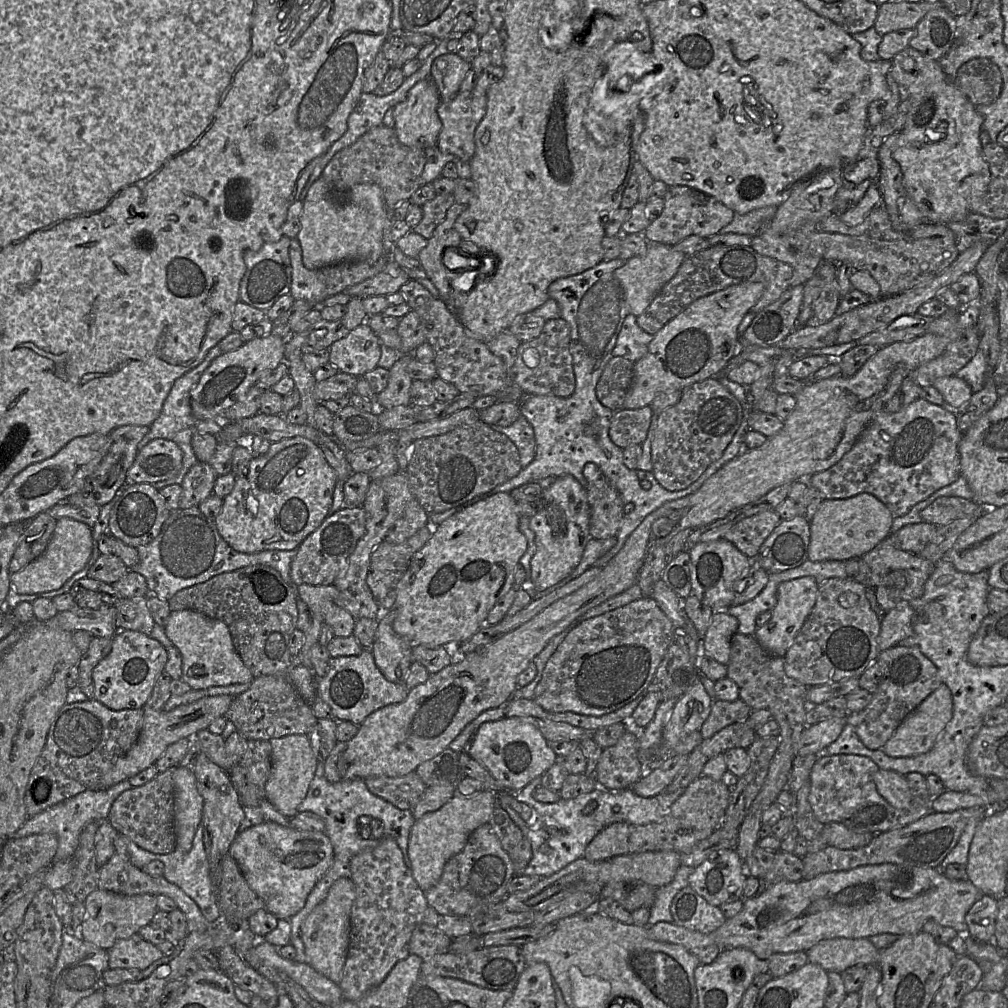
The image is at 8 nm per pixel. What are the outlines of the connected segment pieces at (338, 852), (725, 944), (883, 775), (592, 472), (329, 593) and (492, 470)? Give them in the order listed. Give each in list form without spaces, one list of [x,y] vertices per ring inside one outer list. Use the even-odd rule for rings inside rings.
[[[319,762],[313,780],[310,783],[306,797],[298,806],[298,812],[313,812],[320,816],[325,822],[324,833],[329,837],[334,851],[334,861],[330,869],[318,881],[313,890],[310,892],[304,907],[295,914],[291,919],[291,942],[296,949],[294,961],[307,963],[305,946],[301,936],[301,927],[306,918],[312,913],[328,895],[331,886],[339,878],[351,878],[352,872],[350,862],[353,856],[363,852],[365,849],[376,847],[380,839],[363,839],[360,835],[358,819],[361,816],[369,816],[379,819],[384,825],[384,835],[393,838],[400,847],[406,865],[411,868],[409,860],[408,844],[411,829],[416,821],[412,811],[400,810],[390,802],[372,794],[366,786],[365,780],[356,778],[341,782],[331,783],[325,776],[324,763]]]
[[[879,864],[879,865],[866,865],[860,866],[848,871],[837,871],[821,874],[811,880],[801,880],[797,882],[779,881],[769,883],[767,889],[757,897],[743,899],[742,910],[733,918],[726,919],[726,922],[713,932],[704,934],[697,931],[691,931],[683,927],[677,926],[673,923],[658,922],[655,925],[648,926],[648,936],[658,942],[671,943],[681,945],[687,950],[691,951],[695,948],[703,948],[710,945],[717,945],[722,950],[732,948],[745,948],[752,951],[759,959],[767,960],[773,954],[777,953],[792,953],[792,952],[806,952],[822,940],[833,938],[868,938],[878,934],[894,934],[897,936],[914,935],[922,931],[924,924],[928,921],[934,921],[941,925],[955,929],[959,934],[965,935],[968,932],[966,923],[966,915],[971,907],[979,900],[984,894],[976,887],[970,880],[966,881],[951,881],[948,879],[941,869],[938,868],[923,868],[923,867],[907,867],[896,864]]]
[[[879,769],[873,775],[878,793],[894,808],[913,806],[912,794],[905,776],[891,770]]]
[[[586,463],[583,475],[588,483],[586,493],[590,506],[591,538],[604,540],[617,536],[625,515],[634,509],[634,505],[623,502],[619,492],[596,464]]]
[[[333,584],[297,586],[297,597],[307,605],[310,615],[331,626],[336,637],[348,637],[353,634],[356,620],[337,604],[338,595]]]
[[[479,420],[441,435],[414,440],[406,469],[410,490],[428,513],[439,513],[473,499],[521,471],[517,447],[504,434]]]

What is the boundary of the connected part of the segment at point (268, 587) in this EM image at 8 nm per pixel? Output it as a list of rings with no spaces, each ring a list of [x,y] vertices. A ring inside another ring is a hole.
[[[257,564],[224,572],[178,591],[167,602],[171,612],[189,609],[224,622],[236,651],[255,678],[286,674],[293,666],[289,640],[298,620],[297,597],[272,567]]]

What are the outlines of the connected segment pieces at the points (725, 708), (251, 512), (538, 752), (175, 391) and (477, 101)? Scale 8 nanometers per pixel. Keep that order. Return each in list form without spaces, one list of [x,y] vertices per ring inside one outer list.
[[[740,698],[732,702],[715,699],[710,715],[700,729],[703,739],[712,737],[731,724],[747,720],[751,711]]]
[[[296,436],[292,438],[282,439],[277,442],[270,443],[268,451],[259,456],[254,456],[250,461],[247,472],[244,476],[236,478],[232,491],[223,498],[222,508],[217,515],[215,521],[218,533],[227,542],[227,544],[235,551],[242,553],[255,553],[264,550],[292,550],[297,549],[304,539],[314,532],[330,515],[330,508],[333,501],[333,492],[337,482],[337,475],[334,469],[328,464],[321,448],[313,441]]]
[[[503,717],[483,723],[477,729],[467,753],[511,793],[520,791],[531,781],[541,777],[559,760],[540,731],[518,717]]]
[[[215,345],[208,351],[200,364],[174,382],[163,402],[160,415],[149,426],[149,432],[138,443],[138,451],[154,439],[168,439],[169,435],[174,435],[179,431],[196,426],[199,420],[192,414],[190,392],[205,369],[221,354],[220,346]]]
[[[459,91],[450,100],[441,101],[437,113],[442,122],[437,147],[462,161],[470,161],[475,153],[474,135],[486,113],[487,95]]]

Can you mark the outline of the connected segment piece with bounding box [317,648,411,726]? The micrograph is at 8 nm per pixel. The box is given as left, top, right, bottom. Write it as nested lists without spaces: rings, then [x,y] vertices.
[[[364,648],[359,655],[331,657],[326,675],[317,681],[317,695],[331,707],[334,719],[337,722],[350,721],[358,726],[374,711],[404,701],[410,690],[405,683],[390,682],[384,677],[376,666],[374,655],[369,648]]]

